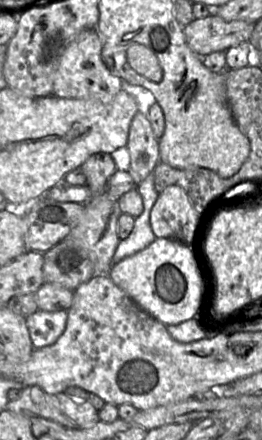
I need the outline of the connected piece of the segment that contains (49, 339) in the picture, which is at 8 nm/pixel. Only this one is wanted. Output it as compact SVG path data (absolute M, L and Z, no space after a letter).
M37 310L26 318L33 348L54 344L66 328L67 311L47 312Z

